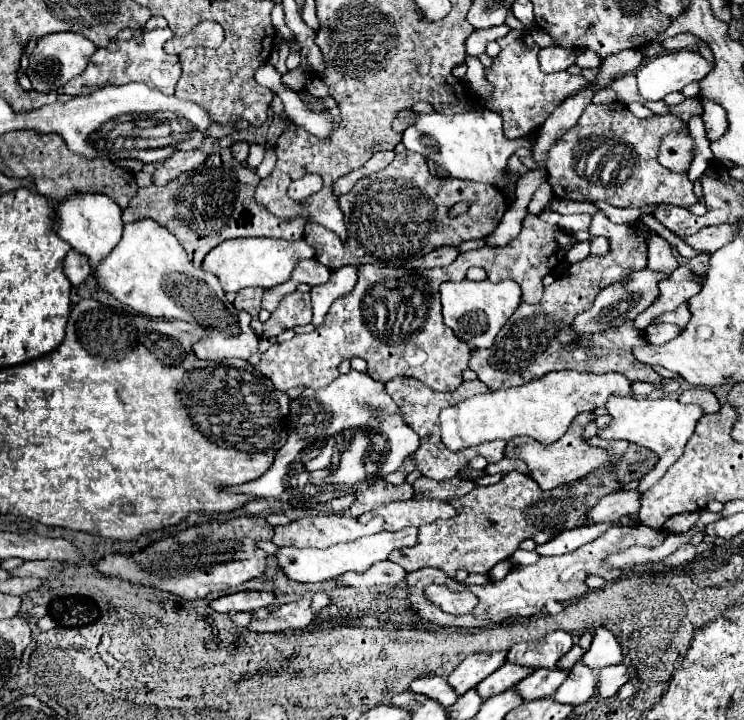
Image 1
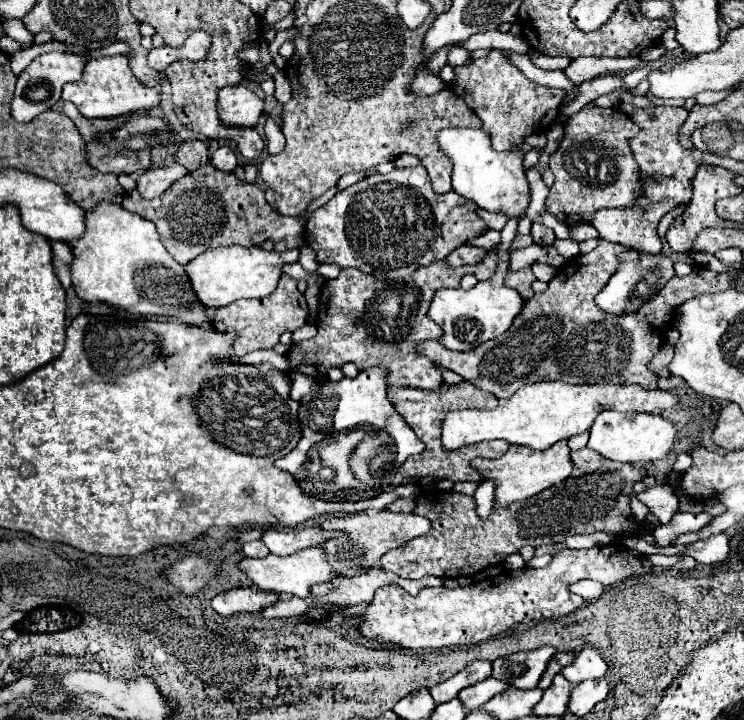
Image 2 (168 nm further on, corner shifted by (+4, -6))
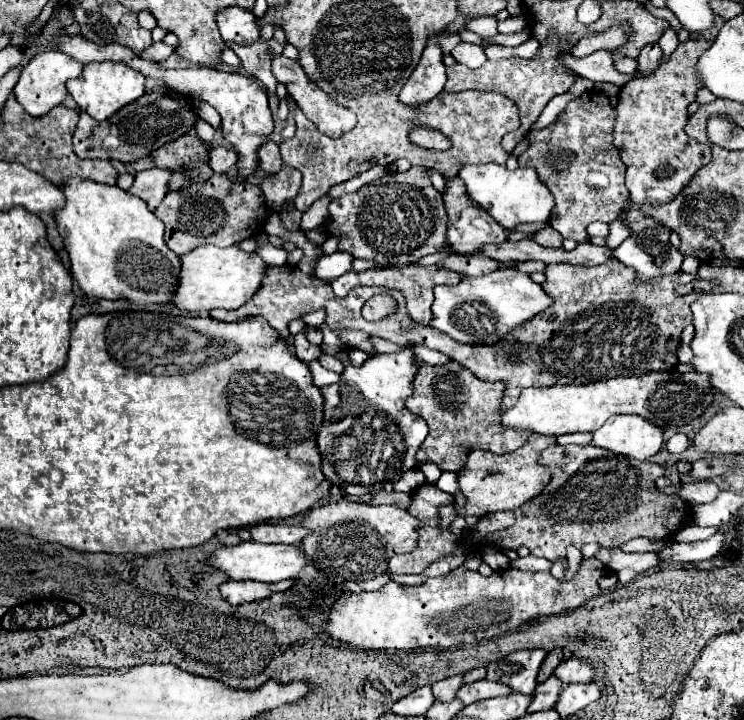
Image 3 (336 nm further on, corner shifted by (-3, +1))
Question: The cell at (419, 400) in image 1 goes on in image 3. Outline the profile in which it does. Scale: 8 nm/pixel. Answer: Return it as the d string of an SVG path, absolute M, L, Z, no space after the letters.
M451 361L443 367L421 365L413 379L413 395L407 397L405 405L411 413L423 417L429 425L429 435L419 447L415 459L419 463L431 461L441 471L459 473L465 465L465 455L473 449L485 449L493 453L511 453L525 445L531 433L505 429L499 423L501 397L505 383L487 383L477 379L469 369Z

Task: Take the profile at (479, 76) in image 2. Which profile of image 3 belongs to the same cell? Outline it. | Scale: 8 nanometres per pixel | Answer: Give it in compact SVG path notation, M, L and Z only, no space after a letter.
M551 33L541 44L539 55L533 59L519 59L519 57L509 57L509 59L499 59L499 61L485 61L485 65L477 67L477 69L469 69L461 63L447 67L447 83L445 83L445 91L463 91L463 89L481 89L481 91L501 91L505 93L509 99L515 101L515 105L519 107L519 117L521 117L521 127L509 135L503 137L503 149L507 153L513 153L515 145L527 135L529 127L537 121L539 113L543 111L543 107L559 93L565 93L577 79L577 73L559 65L557 63L557 55L560 55L559 39L555 37L555 33Z

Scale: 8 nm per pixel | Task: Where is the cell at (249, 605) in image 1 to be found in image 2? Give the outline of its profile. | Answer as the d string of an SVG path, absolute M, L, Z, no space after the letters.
M234 588L212 598L212 608L222 616L232 616L236 612L260 612L266 606L278 602L276 592L262 592L252 588Z

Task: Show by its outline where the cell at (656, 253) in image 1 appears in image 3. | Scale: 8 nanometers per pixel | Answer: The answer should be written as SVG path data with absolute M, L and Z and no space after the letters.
M687 39L685 43L679 43L679 47L671 53L669 61L665 65L661 65L653 75L649 77L641 77L641 79L631 79L627 85L621 87L619 91L619 103L617 103L617 125L615 125L615 137L613 137L613 145L619 147L619 155L621 161L627 165L627 175L625 175L625 183L627 189L631 193L629 199L629 207L625 207L621 211L621 221L629 227L631 233L641 233L649 227L659 227L661 223L657 219L653 219L651 215L643 213L643 205L665 205L669 201L675 199L675 195L681 193L681 189L685 189L689 185L689 181L693 179L693 175L705 165L709 163L709 147L703 143L697 143L695 139L687 137L683 133L683 127L687 123L687 107L689 103L695 101L695 93L699 91L697 79L693 77L693 65L697 63L699 55L709 49L711 41L705 39Z

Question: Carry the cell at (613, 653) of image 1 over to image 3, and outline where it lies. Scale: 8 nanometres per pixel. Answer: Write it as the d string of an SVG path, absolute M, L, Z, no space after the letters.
M571 657L555 669L555 675L565 683L589 683L595 679L595 667L583 659Z

